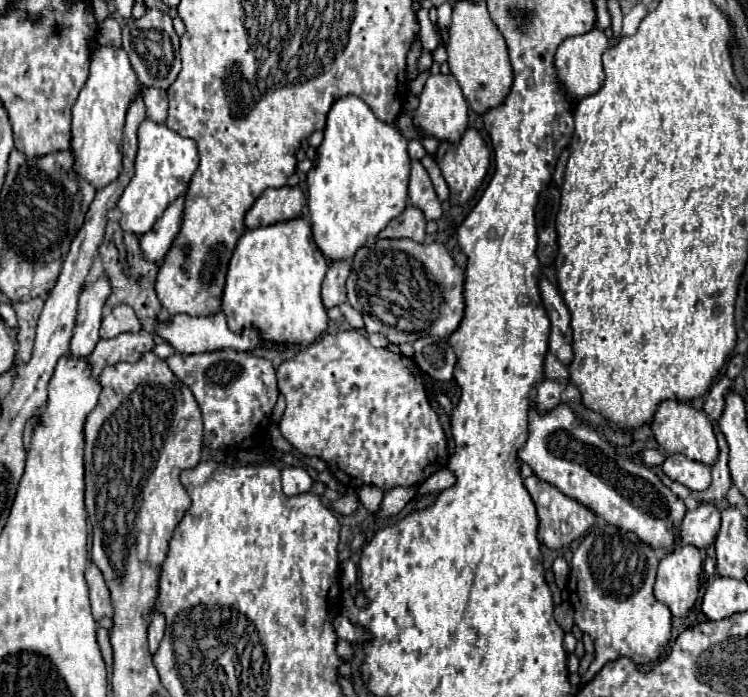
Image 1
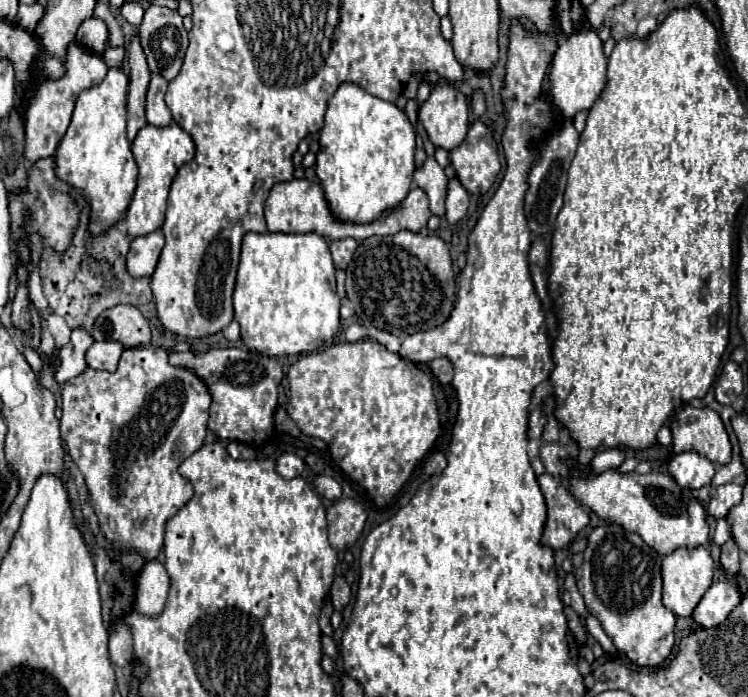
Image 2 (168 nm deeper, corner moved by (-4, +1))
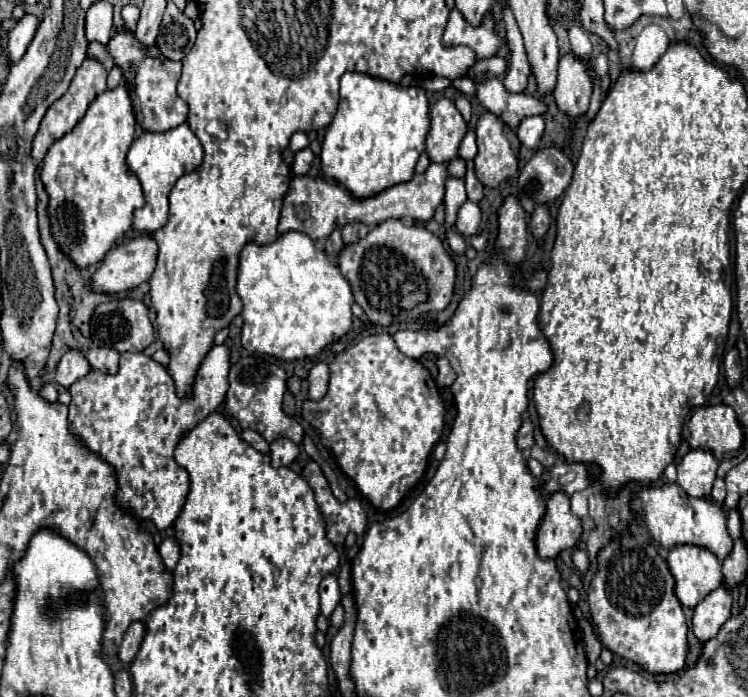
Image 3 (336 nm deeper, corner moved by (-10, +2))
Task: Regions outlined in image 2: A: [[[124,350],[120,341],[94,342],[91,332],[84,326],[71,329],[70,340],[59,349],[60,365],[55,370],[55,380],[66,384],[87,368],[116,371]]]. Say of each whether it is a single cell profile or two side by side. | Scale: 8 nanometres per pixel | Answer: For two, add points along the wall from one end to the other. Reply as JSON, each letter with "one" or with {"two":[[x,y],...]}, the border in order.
{"A":{"two":[[94,342],[86,350],[84,356],[88,367]]}}

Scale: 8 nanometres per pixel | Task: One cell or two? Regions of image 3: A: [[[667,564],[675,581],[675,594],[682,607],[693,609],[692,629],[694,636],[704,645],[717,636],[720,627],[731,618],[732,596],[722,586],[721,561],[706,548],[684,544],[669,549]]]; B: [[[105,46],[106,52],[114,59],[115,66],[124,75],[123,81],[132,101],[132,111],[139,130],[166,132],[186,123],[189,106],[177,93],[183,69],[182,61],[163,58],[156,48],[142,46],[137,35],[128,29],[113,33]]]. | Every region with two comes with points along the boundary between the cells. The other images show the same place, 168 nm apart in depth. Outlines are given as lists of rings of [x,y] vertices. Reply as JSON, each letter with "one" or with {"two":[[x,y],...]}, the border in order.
{"A":{"two":[[720,584],[717,588],[710,591],[693,609]]},"B":"one"}

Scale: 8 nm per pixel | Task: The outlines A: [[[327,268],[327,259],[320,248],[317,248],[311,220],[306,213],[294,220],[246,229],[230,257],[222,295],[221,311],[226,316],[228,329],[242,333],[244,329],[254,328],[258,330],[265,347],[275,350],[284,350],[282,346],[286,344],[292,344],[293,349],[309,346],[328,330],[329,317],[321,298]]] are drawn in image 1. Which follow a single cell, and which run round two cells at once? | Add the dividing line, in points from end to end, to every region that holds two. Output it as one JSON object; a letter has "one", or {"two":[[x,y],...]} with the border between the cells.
{"A":"one"}

